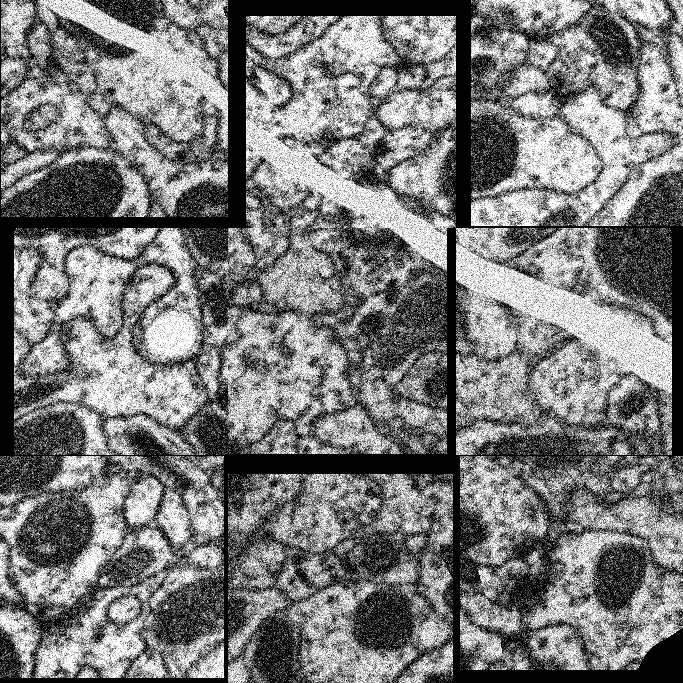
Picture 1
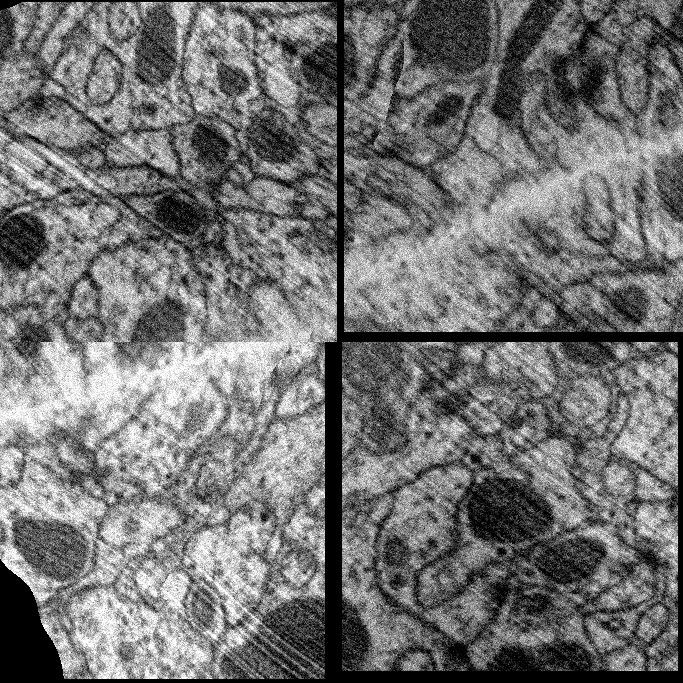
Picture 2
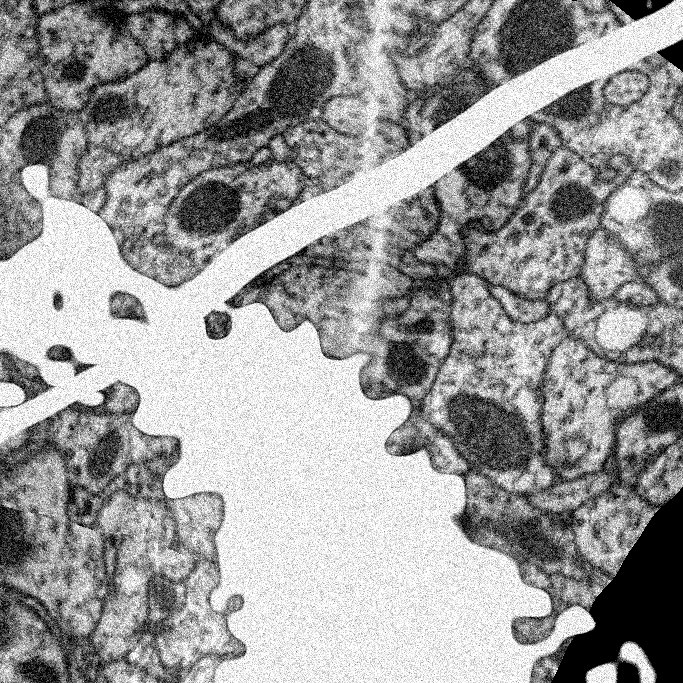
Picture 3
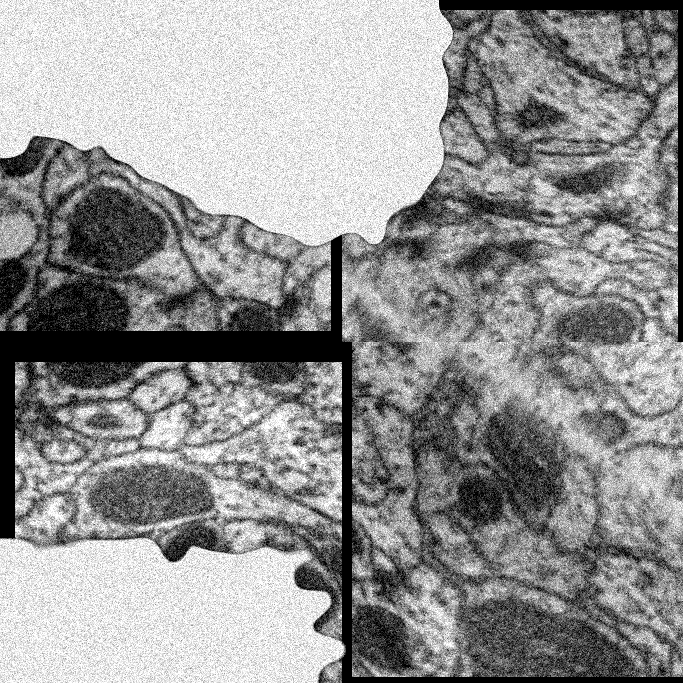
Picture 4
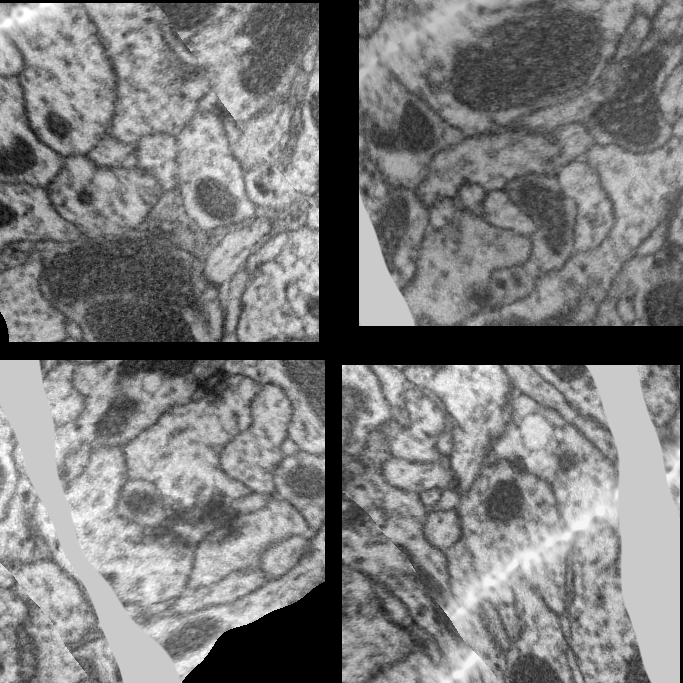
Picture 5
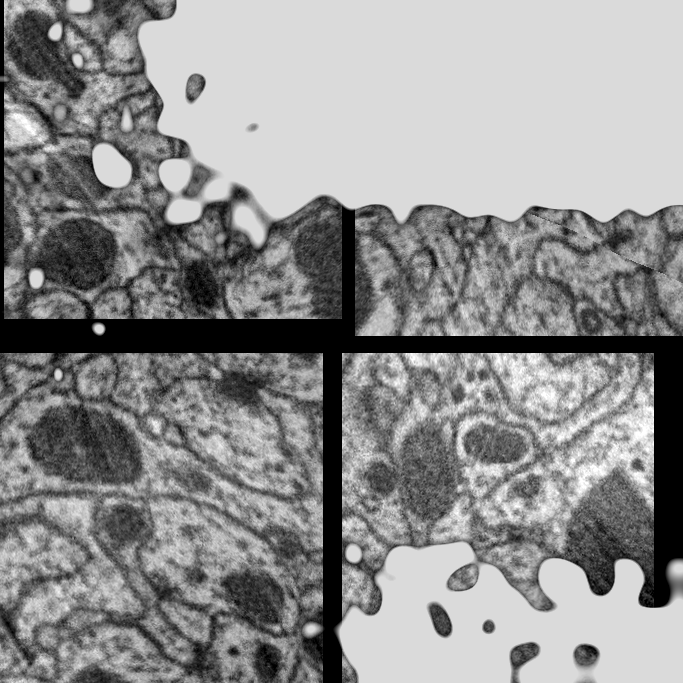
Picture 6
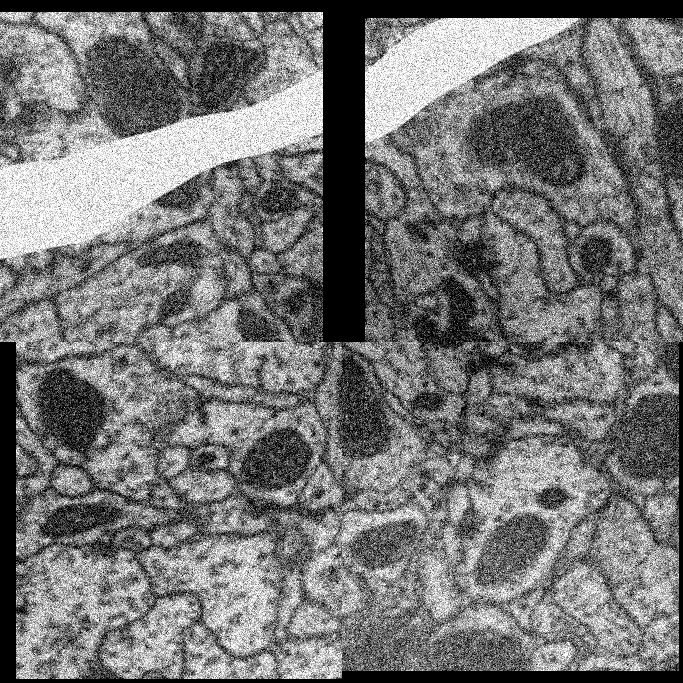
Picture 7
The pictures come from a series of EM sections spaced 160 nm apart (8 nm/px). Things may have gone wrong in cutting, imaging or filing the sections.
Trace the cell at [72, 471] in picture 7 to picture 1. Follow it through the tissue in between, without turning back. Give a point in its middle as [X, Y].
[172, 515]

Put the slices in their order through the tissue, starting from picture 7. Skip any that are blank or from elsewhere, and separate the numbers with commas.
7, 5, 3, 6, 4, 1, 2

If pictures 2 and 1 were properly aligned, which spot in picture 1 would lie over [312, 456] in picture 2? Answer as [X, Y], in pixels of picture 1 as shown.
[461, 364]

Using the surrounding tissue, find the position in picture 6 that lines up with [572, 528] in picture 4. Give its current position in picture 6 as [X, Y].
[457, 521]

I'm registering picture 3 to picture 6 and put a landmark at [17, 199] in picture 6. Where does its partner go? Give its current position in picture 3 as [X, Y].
[570, 143]

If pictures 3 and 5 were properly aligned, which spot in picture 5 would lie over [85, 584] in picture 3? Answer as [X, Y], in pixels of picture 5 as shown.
[72, 605]

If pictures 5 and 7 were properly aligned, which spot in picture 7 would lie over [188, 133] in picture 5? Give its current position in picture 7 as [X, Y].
[339, 534]

